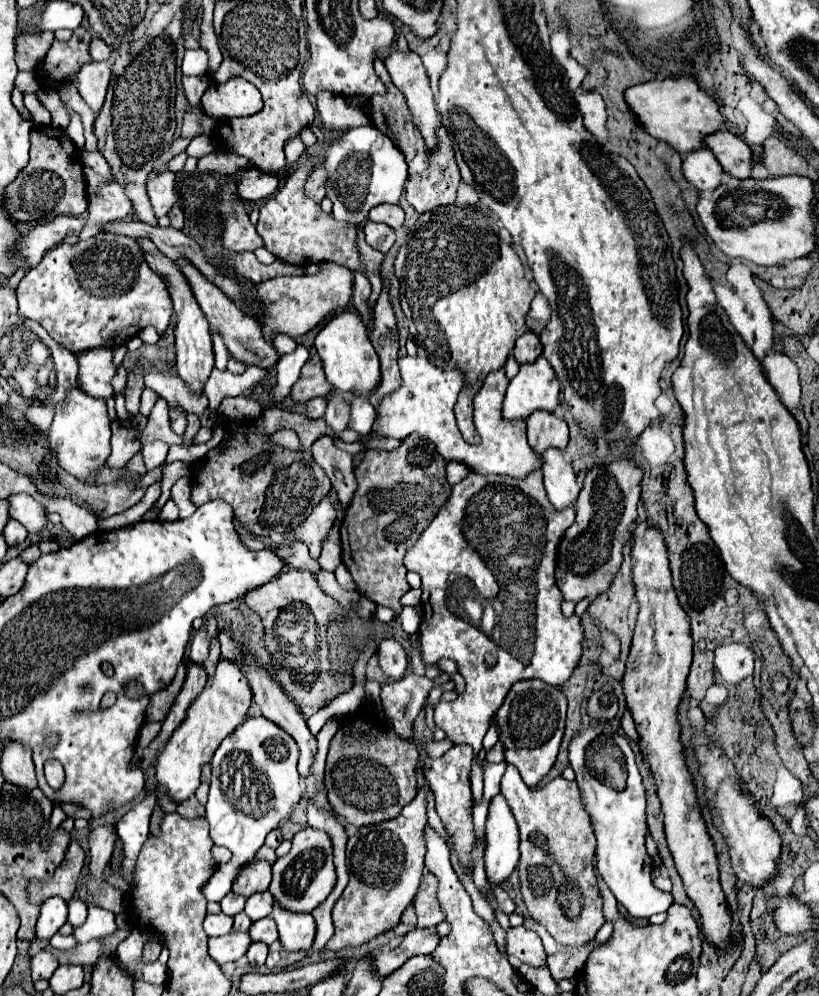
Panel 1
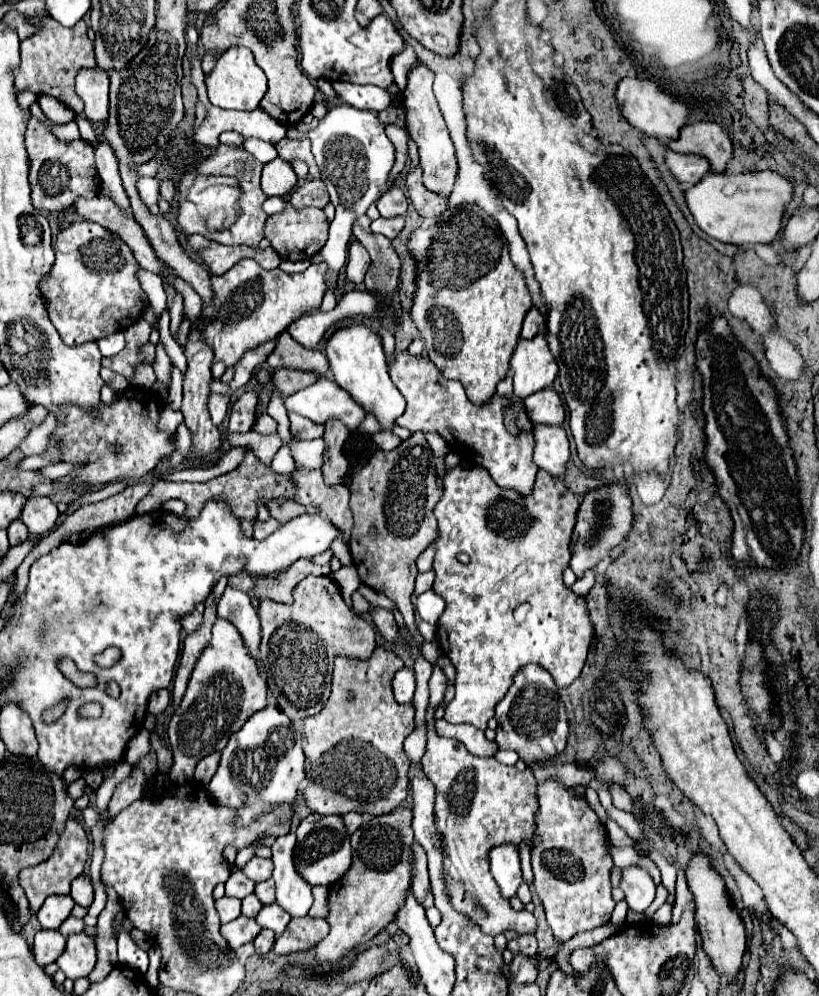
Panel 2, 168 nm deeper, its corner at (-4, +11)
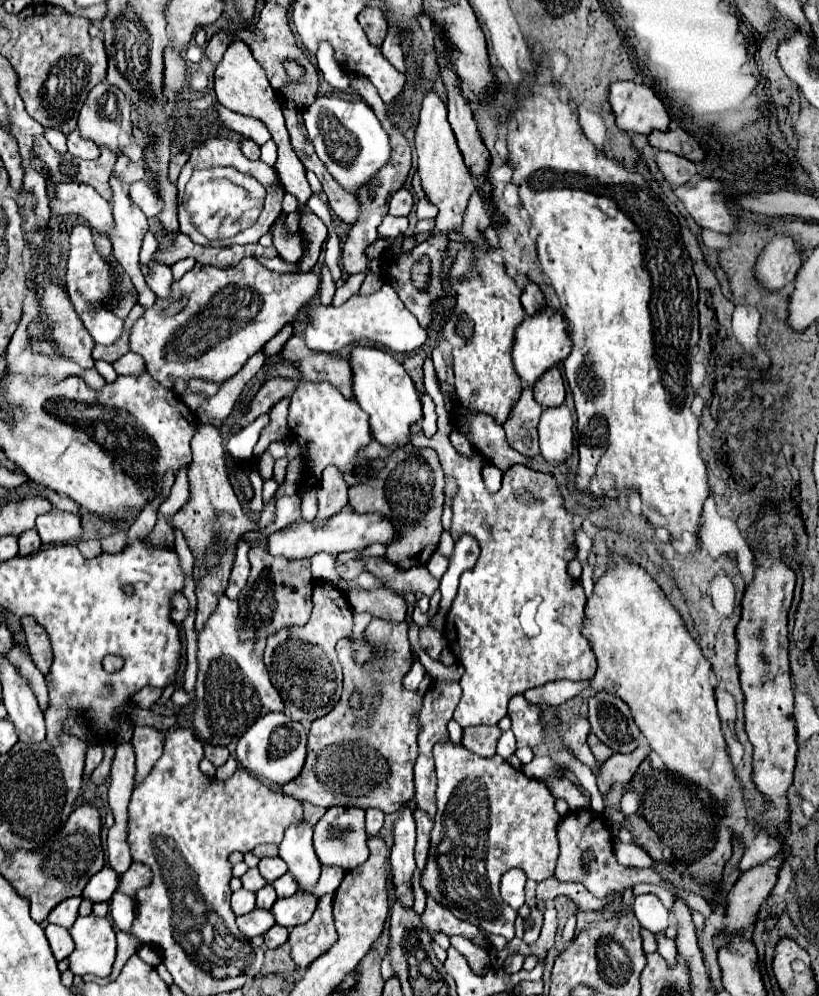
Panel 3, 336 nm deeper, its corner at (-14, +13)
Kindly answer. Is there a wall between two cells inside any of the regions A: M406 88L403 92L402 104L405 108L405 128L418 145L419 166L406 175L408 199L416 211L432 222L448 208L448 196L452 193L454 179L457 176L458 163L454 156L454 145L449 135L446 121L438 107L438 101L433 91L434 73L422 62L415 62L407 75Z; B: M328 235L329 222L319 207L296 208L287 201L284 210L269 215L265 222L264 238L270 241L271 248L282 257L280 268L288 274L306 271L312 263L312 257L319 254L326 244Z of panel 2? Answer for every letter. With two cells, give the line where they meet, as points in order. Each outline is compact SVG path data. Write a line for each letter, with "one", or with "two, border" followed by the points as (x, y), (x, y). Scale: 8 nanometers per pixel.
A: two, border (418, 166), (421, 168), (423, 184), (430, 190), (447, 196)
B: two, border (283, 260), (297, 261), (310, 260)

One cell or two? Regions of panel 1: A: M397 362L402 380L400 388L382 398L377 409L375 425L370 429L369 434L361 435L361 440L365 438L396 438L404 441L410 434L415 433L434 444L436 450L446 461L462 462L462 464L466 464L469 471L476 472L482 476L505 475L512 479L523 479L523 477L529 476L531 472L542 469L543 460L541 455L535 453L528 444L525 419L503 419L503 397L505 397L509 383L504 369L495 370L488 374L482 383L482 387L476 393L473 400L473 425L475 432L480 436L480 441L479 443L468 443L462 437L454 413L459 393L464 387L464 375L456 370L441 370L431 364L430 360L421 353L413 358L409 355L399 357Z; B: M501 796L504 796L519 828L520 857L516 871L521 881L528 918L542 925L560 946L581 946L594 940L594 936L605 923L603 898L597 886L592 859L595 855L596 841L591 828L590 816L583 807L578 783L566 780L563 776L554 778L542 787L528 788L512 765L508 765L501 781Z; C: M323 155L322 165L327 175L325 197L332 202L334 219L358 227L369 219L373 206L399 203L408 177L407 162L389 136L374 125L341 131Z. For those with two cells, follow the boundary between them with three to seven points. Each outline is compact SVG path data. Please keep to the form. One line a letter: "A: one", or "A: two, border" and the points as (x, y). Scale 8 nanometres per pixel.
A: one
B: one
C: one

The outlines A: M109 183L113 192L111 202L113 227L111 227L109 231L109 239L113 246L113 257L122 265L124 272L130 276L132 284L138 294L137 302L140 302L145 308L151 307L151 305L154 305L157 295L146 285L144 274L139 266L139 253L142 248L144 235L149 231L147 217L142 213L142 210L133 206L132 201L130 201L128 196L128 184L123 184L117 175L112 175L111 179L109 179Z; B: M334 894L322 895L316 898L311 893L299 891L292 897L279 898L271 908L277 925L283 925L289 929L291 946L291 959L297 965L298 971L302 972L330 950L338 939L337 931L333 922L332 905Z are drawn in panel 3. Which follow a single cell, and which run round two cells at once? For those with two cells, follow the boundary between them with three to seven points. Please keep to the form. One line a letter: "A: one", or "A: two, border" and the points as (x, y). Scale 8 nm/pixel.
A: one
B: two, border (317, 898), (316, 906), (309, 919), (289, 930)

